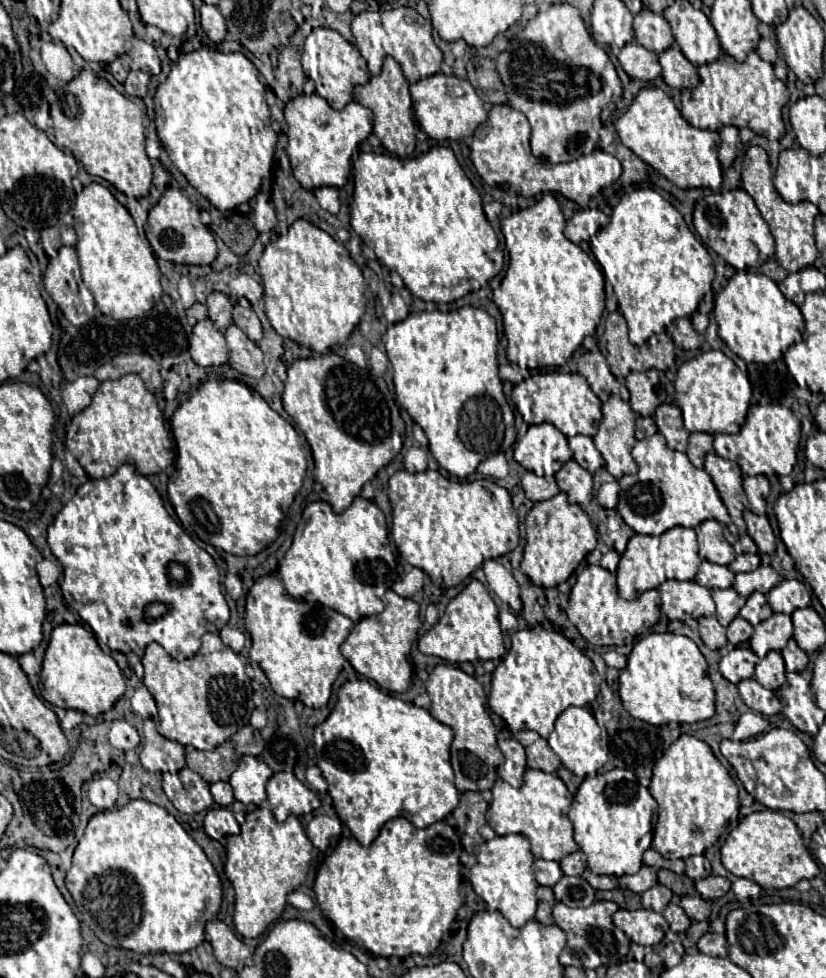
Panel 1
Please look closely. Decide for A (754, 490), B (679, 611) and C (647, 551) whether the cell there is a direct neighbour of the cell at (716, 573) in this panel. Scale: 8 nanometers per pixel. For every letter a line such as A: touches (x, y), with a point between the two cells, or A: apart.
A: apart
B: touches (702, 585)
C: touches (697, 569)

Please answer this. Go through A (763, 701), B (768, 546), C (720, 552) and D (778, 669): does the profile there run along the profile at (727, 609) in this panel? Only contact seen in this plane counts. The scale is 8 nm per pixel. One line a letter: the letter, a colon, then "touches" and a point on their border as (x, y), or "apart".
A: apart
B: apart
C: apart
D: apart

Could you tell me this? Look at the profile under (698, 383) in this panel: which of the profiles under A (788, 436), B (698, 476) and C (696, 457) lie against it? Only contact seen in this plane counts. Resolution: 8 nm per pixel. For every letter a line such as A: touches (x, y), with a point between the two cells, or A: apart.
A: touches (740, 426)
B: apart
C: touches (702, 432)

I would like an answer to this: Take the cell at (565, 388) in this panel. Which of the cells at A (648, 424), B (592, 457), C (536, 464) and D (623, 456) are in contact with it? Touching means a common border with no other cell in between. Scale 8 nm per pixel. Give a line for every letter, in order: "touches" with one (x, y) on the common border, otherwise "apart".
A: apart
B: touches (581, 434)
C: touches (552, 425)
D: touches (600, 421)

